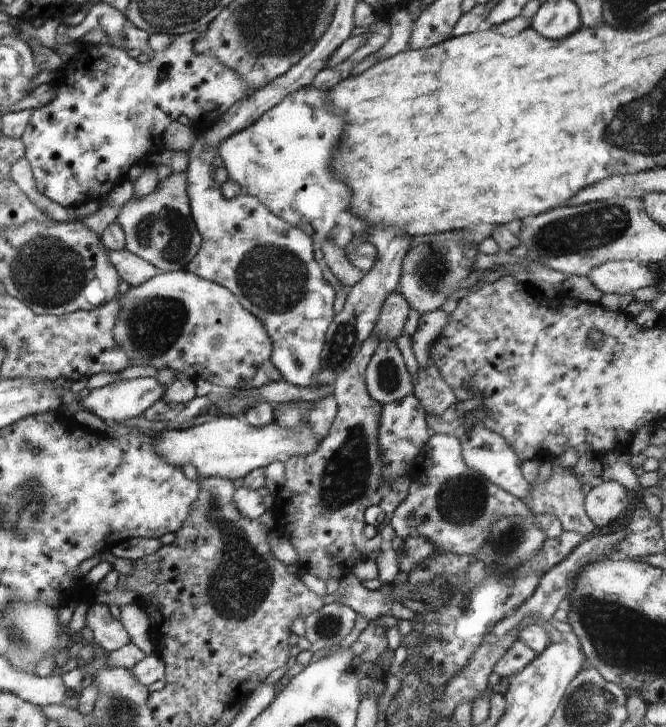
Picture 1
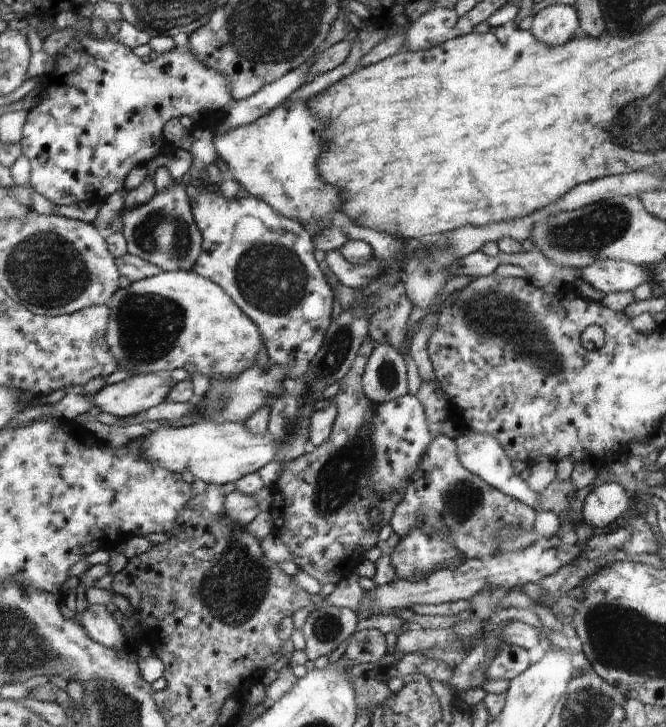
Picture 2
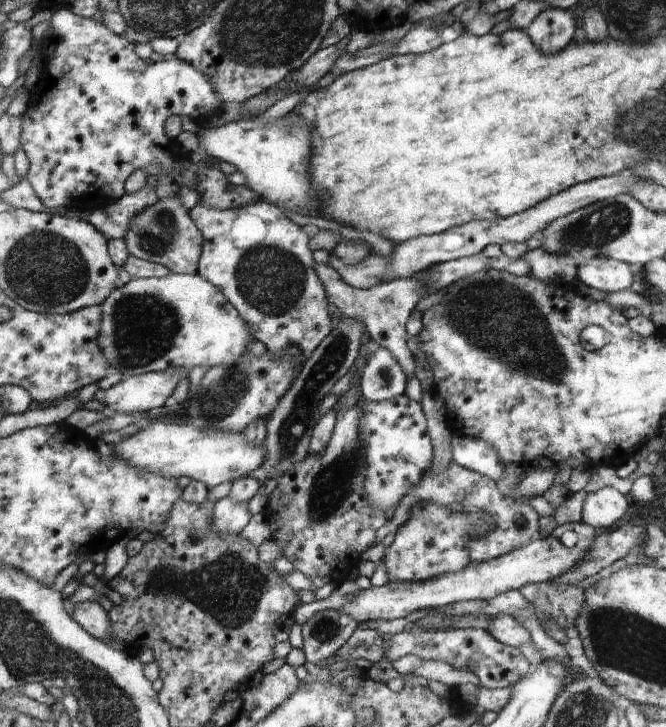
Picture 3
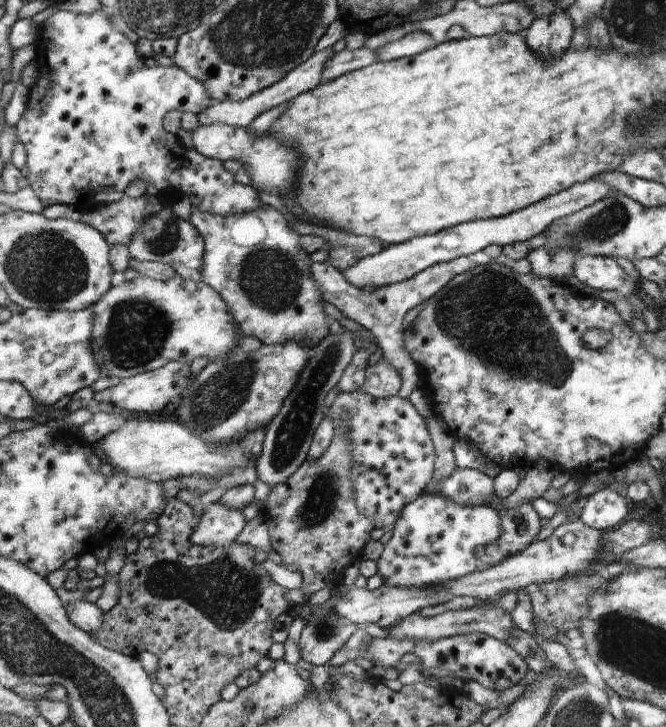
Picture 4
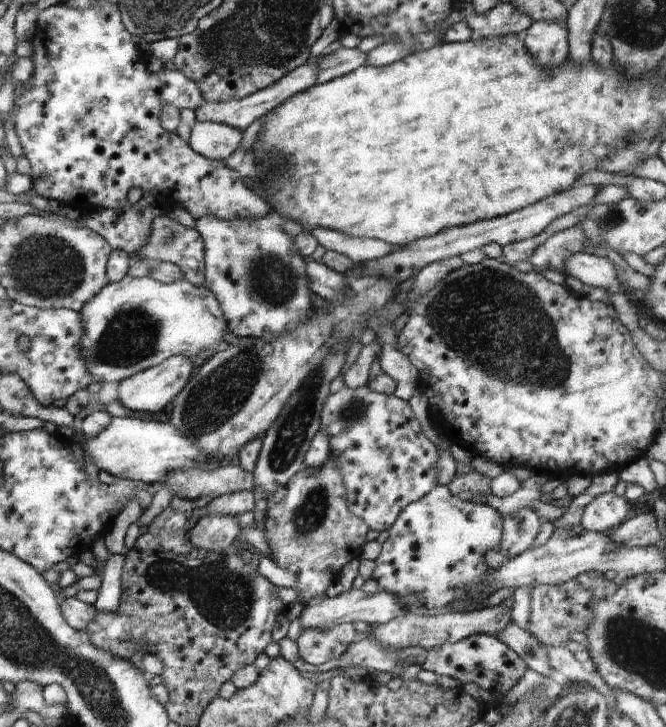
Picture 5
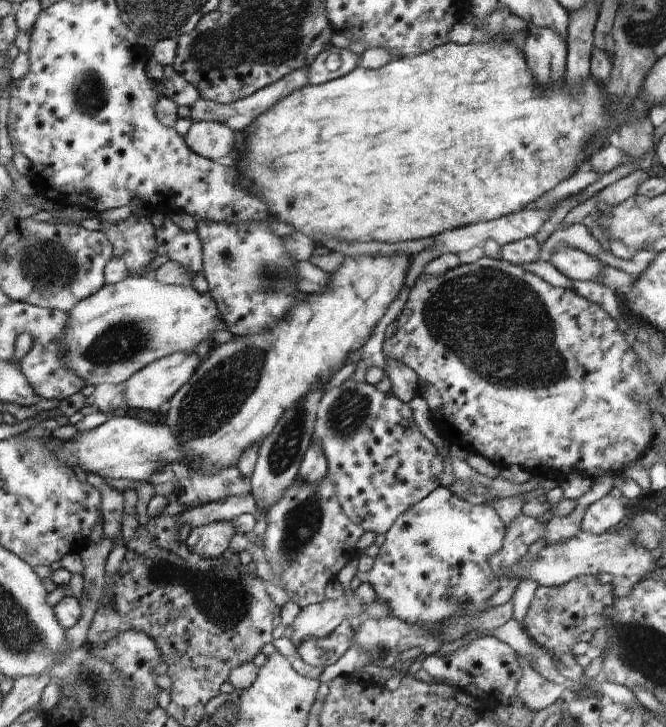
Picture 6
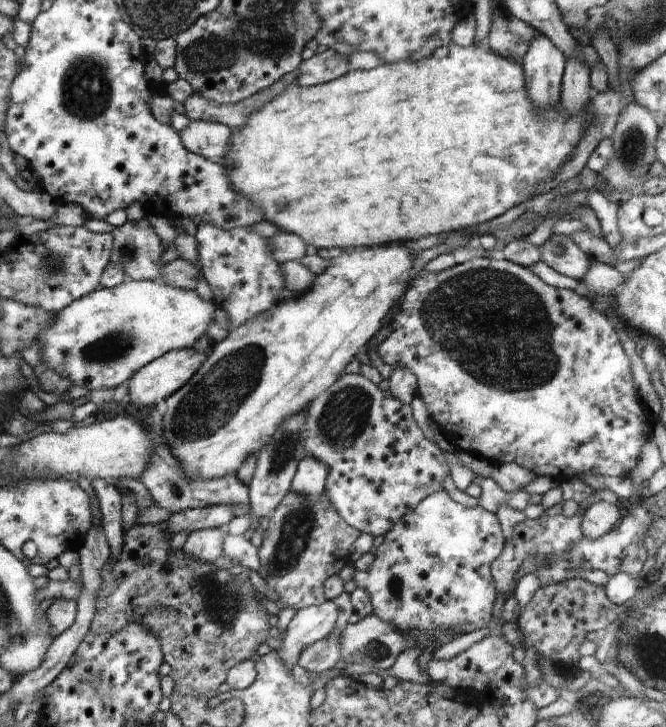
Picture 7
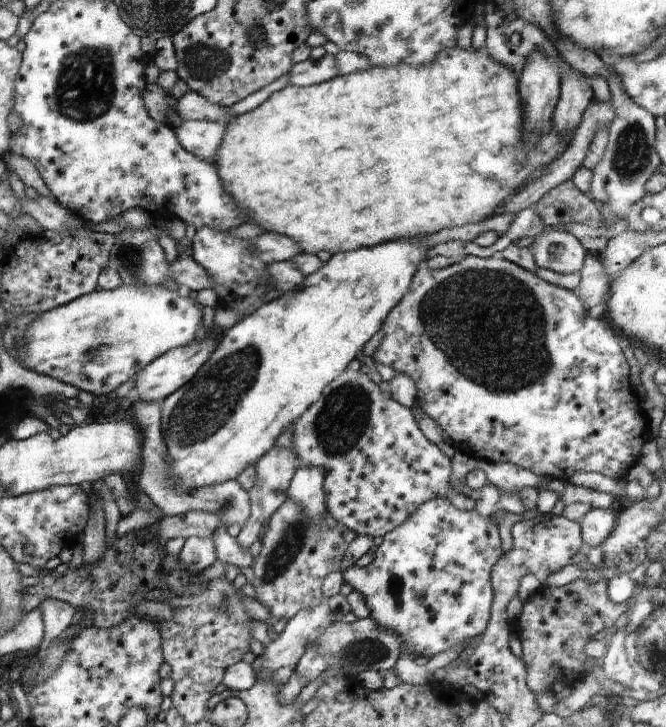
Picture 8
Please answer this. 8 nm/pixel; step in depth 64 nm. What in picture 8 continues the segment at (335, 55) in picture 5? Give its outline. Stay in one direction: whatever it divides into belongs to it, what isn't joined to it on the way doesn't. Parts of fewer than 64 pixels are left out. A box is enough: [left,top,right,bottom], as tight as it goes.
[288,54,338,87]

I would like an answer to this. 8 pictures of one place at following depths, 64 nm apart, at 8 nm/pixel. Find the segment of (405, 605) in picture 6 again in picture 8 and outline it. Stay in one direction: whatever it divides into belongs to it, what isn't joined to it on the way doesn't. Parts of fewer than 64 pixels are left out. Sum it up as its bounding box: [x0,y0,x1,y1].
[343,498,503,660]

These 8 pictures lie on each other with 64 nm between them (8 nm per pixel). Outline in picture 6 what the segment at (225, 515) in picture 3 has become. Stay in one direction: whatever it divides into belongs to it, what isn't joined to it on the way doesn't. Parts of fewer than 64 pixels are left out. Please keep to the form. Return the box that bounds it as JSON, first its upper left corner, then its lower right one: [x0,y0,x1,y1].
[185,522,234,559]

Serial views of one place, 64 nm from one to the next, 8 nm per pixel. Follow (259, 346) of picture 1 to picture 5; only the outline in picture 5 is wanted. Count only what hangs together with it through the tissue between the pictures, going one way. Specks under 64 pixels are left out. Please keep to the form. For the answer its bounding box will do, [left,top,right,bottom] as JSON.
[78,275,229,385]

